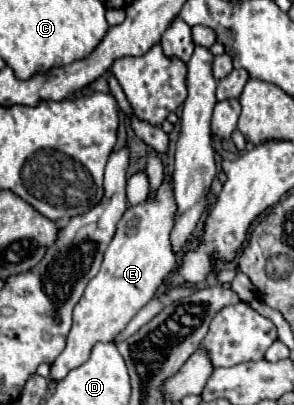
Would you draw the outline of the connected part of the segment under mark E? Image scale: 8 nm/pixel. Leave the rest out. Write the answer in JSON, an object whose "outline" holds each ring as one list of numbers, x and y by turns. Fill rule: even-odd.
{"outline":[[164,182,156,200,130,206,118,222,116,234,108,244,100,272,88,282,82,298,74,306,72,328,66,338,66,348,50,364,50,380,60,382,66,374,82,366,96,342,114,342,114,338,126,328,126,324,144,308,164,282,168,272,176,266,176,254,170,246,170,232,174,224,176,202,170,186]]}

